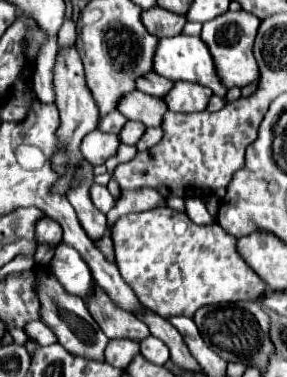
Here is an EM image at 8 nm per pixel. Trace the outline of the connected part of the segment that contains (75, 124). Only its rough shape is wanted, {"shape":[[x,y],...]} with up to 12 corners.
{"shape":[[77,45],[61,47],[53,67],[57,135],[67,143],[69,171],[59,177],[65,195],[79,143],[97,127],[97,107],[83,79]]}

